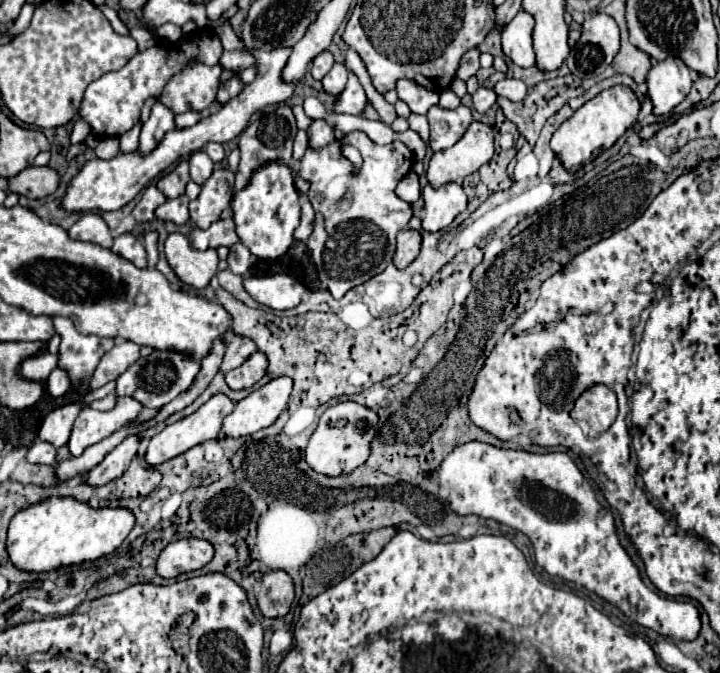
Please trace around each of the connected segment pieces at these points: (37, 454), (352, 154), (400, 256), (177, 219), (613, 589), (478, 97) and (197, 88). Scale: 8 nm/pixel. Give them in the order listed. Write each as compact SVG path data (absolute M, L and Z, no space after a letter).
M36 440L28 448L28 462L32 462L32 464L56 464L56 448L48 442Z
M342 144L340 146L340 150L342 150L342 156L344 158L348 158L352 164L354 164L354 176L360 172L360 164L362 164L362 158L360 158L360 152L354 148L354 146L348 146L348 144Z
M400 230L398 232L398 248L394 254L394 266L396 268L406 268L416 260L420 254L420 232L416 230Z
M182 194L180 198L172 198L166 200L160 208L156 208L156 218L164 220L164 222L174 222L176 226L186 224L188 222L188 196Z
M466 442L464 446L456 446L456 450L444 458L438 468L438 482L450 492L448 500L456 514L476 514L482 518L492 518L500 524L524 532L534 546L536 564L542 566L550 576L560 576L562 580L576 582L596 592L600 598L620 608L630 620L662 636L674 640L694 640L698 636L700 614L694 604L656 594L642 582L636 564L618 540L612 512L604 510L598 504L590 484L584 480L582 472L566 452L530 454L522 450L500 450L484 442Z
M480 86L480 88L474 92L472 98L474 98L474 108L476 108L478 112L486 112L486 110L496 102L496 92L490 90L490 88Z
M190 60L178 74L170 78L164 92L160 94L160 100L176 114L188 110L202 112L216 98L220 74L220 66L206 66L202 62Z

